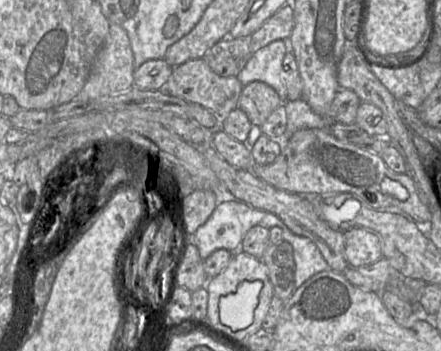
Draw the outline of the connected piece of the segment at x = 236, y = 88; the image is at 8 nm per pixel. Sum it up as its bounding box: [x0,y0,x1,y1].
[164,58,243,119]

